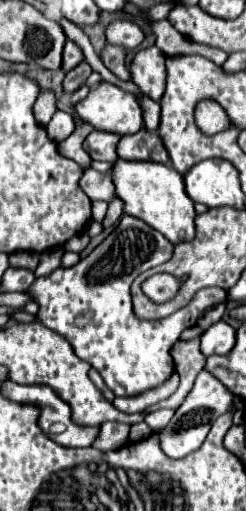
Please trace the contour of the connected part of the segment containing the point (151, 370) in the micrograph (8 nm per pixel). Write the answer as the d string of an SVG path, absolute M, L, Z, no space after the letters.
M125 214L119 226L89 256L71 268L59 266L49 276L37 278L29 288L33 302L39 304L39 320L67 338L75 354L101 374L115 396L137 396L165 384L175 374L169 350L179 340L179 334L195 326L203 312L225 300L225 290L205 288L185 308L167 318L139 320L131 308L129 286L141 272L167 262L171 256L173 244L163 234Z

